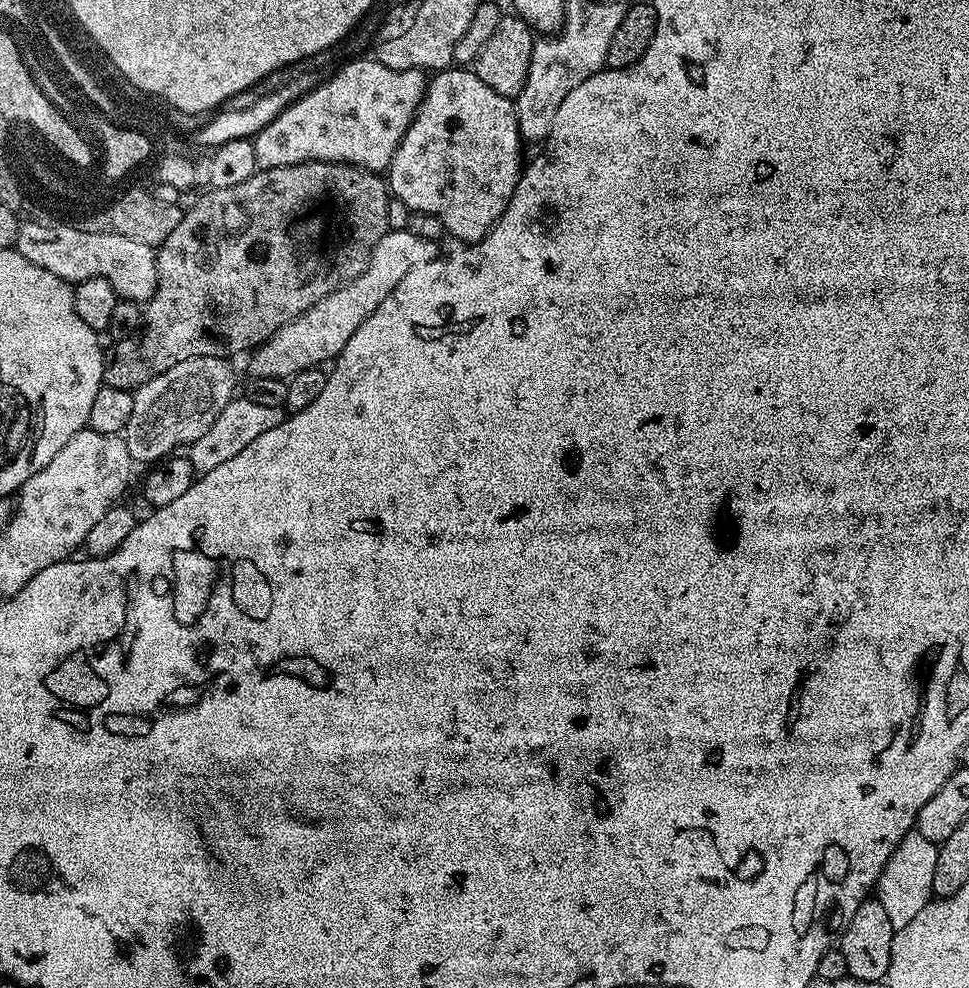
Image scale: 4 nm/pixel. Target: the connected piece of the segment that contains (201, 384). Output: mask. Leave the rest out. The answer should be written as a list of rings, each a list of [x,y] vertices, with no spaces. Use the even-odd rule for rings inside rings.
[[[218,356],[190,358],[170,366],[170,370],[132,392],[134,410],[122,435],[133,461],[159,462],[177,450],[187,449],[214,426],[214,418],[234,398],[232,368],[228,364],[231,363],[227,359]]]

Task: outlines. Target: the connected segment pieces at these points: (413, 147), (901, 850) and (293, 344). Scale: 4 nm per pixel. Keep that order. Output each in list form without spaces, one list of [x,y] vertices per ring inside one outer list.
[[[449,66],[443,70],[437,71],[436,76],[427,81],[424,89],[424,99],[420,101],[420,108],[416,112],[415,118],[410,122],[410,126],[406,130],[406,134],[402,138],[402,142],[398,146],[398,150],[394,154],[394,158],[390,162],[390,166],[386,170],[386,184],[390,189],[391,195],[395,199],[400,200],[407,206],[409,213],[425,212],[428,216],[440,220],[440,224],[453,236],[454,239],[460,240],[461,245],[477,244],[488,231],[496,224],[496,219],[500,217],[506,210],[508,200],[514,194],[516,184],[520,180],[522,171],[522,160],[520,164],[520,144],[522,145],[522,137],[520,135],[520,127],[518,126],[518,118],[513,101],[509,97],[498,94],[494,90],[490,90],[490,86],[486,86],[486,82],[482,82],[482,78],[476,76],[475,71],[469,70],[464,66]]]
[[[915,830],[908,832],[887,860],[875,886],[876,899],[889,916],[894,930],[919,919],[933,899],[933,882],[939,847]]]
[[[389,229],[372,248],[362,274],[341,284],[329,296],[323,296],[313,308],[308,308],[301,316],[282,326],[251,353],[251,375],[291,378],[304,368],[318,368],[335,361],[346,342],[350,342],[354,330],[358,330],[358,326],[362,326],[362,322],[374,314],[377,306],[393,292],[394,286],[410,270],[437,259],[437,256],[435,244],[412,233],[411,229]]]

